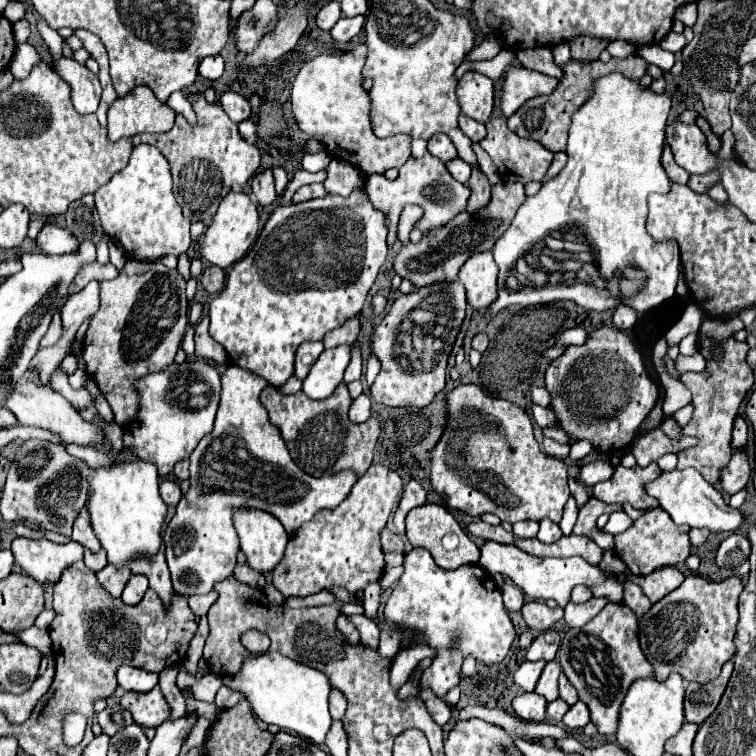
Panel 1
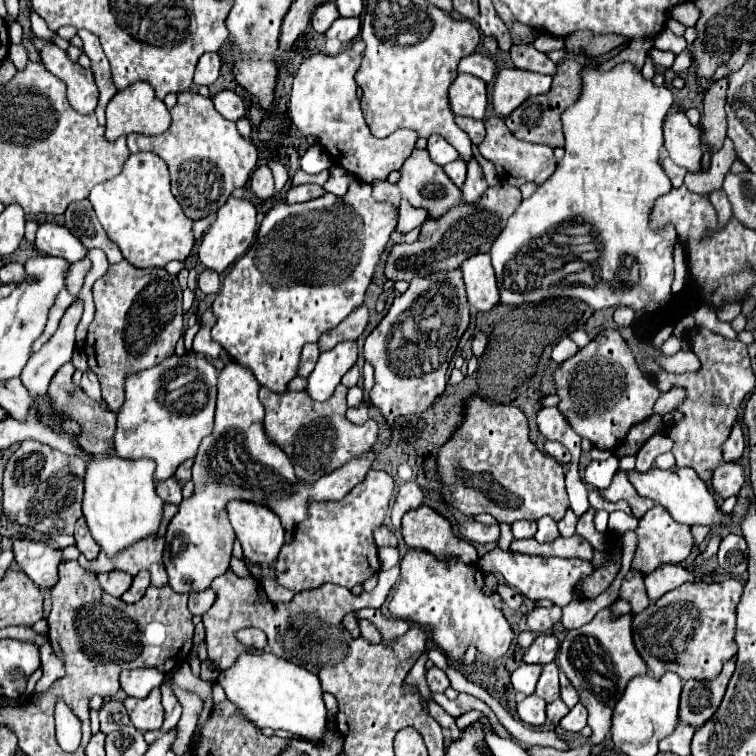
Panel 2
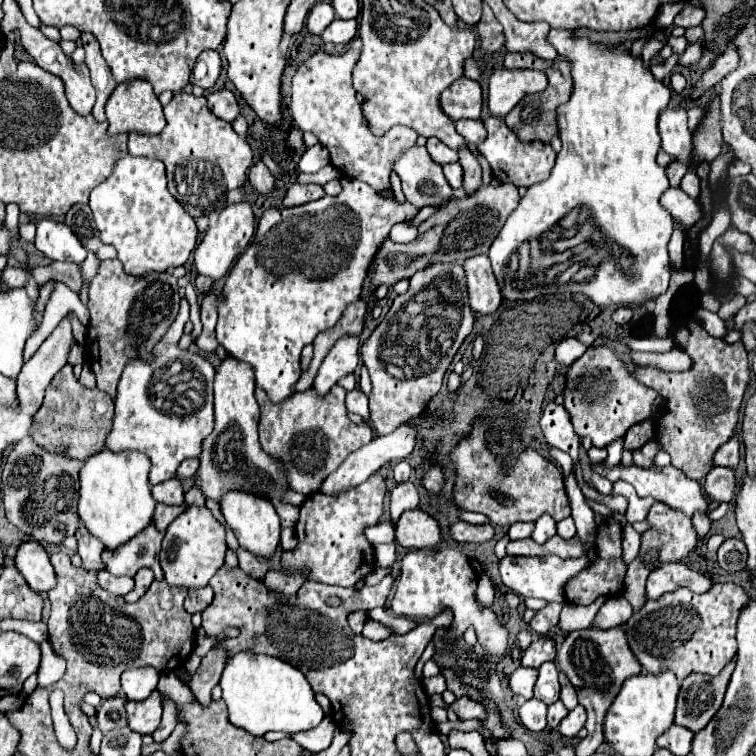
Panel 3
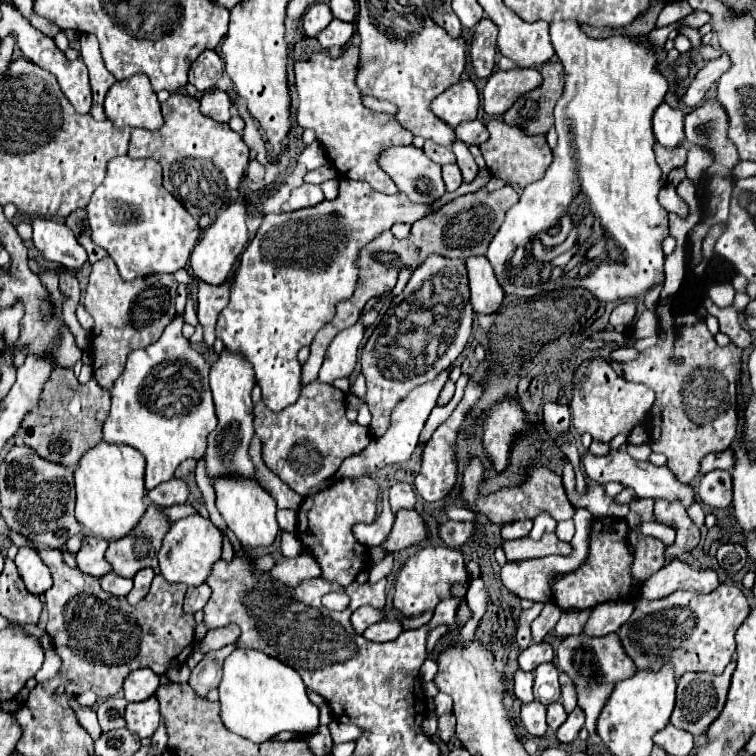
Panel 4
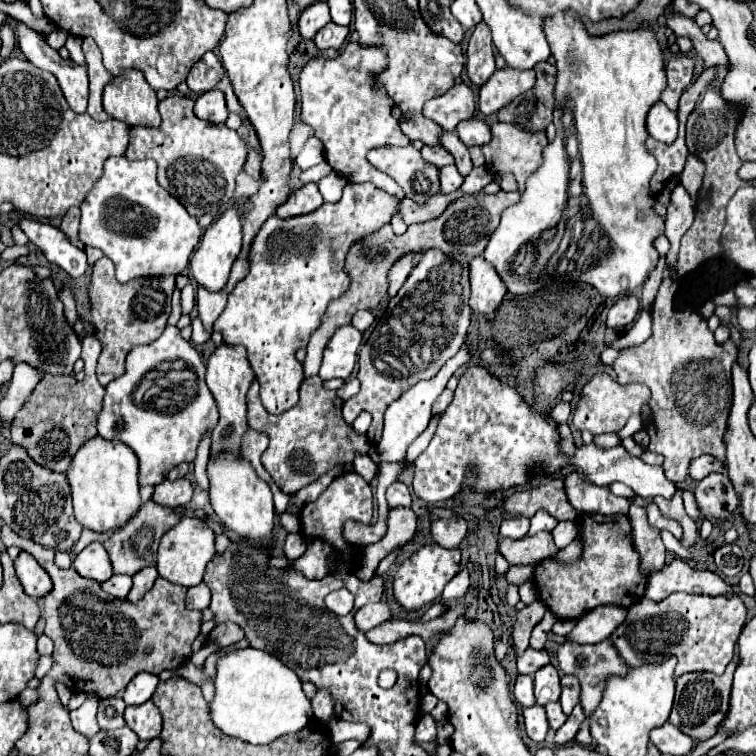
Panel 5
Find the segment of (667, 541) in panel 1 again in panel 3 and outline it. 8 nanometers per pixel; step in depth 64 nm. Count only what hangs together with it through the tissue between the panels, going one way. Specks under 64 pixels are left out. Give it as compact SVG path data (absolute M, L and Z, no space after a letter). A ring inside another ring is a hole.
M654 502L646 522L650 528L642 534L642 546L638 554L640 558L652 550L658 550L660 564L682 562L698 542L690 518L668 508L666 504Z

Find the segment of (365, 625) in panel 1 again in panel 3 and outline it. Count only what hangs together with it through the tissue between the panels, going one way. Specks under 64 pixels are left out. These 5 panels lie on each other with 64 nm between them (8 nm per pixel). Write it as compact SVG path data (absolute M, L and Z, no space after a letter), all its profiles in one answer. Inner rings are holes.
M366 620L364 624L364 630L362 630L362 636L364 638L370 638L370 640L384 640L390 636L390 630L386 626L382 626L380 622L374 622L374 620Z

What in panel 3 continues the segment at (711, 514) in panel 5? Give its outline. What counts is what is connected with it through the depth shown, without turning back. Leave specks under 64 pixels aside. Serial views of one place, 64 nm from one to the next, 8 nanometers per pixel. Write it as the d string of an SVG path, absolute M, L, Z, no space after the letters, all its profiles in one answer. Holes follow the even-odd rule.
M714 466L712 472L706 476L704 492L716 502L730 502L738 490L738 480L732 468Z

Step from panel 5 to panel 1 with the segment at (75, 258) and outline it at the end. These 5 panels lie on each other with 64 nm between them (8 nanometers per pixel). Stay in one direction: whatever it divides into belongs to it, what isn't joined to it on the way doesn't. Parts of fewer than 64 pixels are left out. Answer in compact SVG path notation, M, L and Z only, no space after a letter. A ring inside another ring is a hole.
M44 224L36 238L36 244L42 254L68 254L78 248L78 240L56 224Z

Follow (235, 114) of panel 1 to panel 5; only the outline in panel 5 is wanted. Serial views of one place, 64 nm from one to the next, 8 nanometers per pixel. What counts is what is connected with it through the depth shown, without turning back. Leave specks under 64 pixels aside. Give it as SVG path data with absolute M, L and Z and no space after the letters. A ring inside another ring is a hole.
M218 88L200 94L198 100L196 100L196 106L194 106L194 114L198 118L210 120L214 124L224 122L228 118L228 108L226 108L224 94Z

